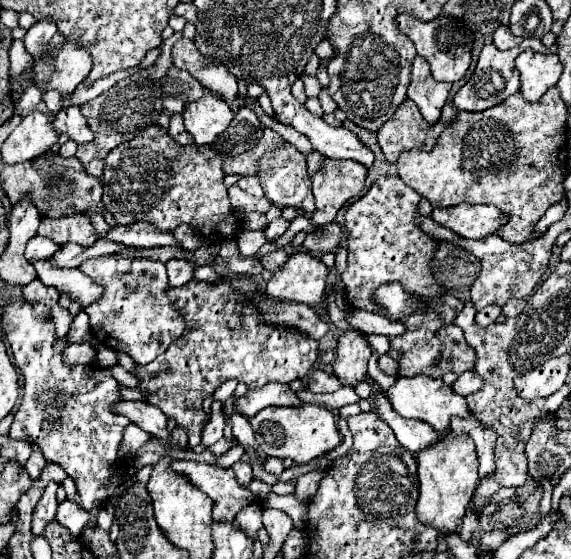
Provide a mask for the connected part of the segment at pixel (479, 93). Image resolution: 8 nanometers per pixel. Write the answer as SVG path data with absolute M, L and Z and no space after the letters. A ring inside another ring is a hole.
M486 44L482 50L480 50L480 56L478 56L478 64L472 72L472 76L468 78L468 82L454 94L454 106L458 110L468 110L468 112L478 112L478 110L486 110L486 108L492 108L500 102L504 102L508 96L512 96L514 92L518 92L520 88L520 72L514 64L514 60L518 58L518 54L522 52L520 44L512 50L498 50L494 44Z

